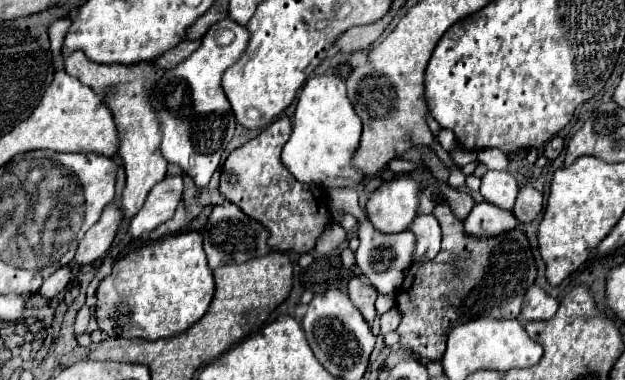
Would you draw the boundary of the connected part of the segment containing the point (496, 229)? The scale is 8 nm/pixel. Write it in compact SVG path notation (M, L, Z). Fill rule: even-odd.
M478 203L470 215L464 219L464 233L472 237L496 237L500 233L512 231L516 227L516 217L490 203Z

